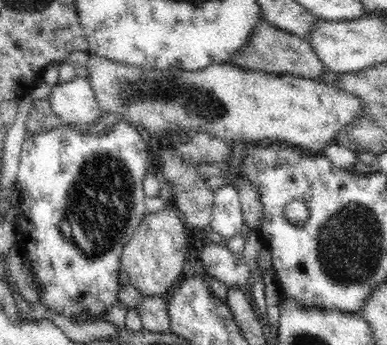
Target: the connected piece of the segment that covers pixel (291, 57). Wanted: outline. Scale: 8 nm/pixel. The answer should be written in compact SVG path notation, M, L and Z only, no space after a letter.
M264 20L252 32L248 43L236 52L236 57L232 58L230 62L241 69L263 71L274 75L293 75L313 80L319 79L323 70L327 70L307 39L285 32Z

